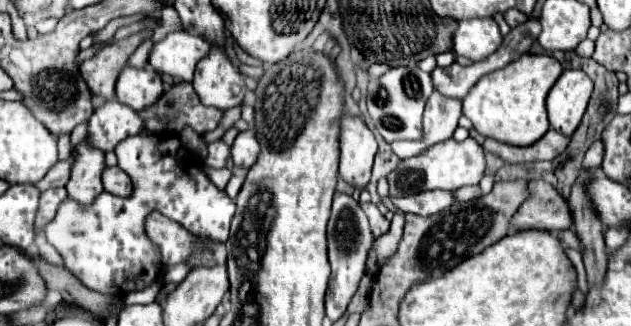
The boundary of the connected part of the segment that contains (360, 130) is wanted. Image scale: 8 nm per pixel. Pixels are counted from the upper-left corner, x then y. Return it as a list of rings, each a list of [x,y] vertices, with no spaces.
[[[342,117],[340,149],[340,177],[348,185],[364,189],[370,183],[370,171],[376,155],[376,139],[360,117]]]

